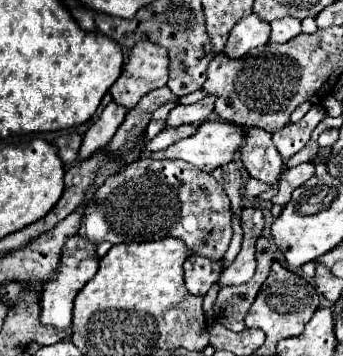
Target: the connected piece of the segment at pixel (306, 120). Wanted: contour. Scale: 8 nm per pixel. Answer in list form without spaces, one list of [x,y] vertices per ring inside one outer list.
[[[312,107],[306,117],[302,117],[298,123],[288,123],[280,131],[272,135],[272,141],[284,161],[288,161],[294,153],[298,153],[310,139],[310,133],[314,127],[324,119],[324,111],[320,107]]]

